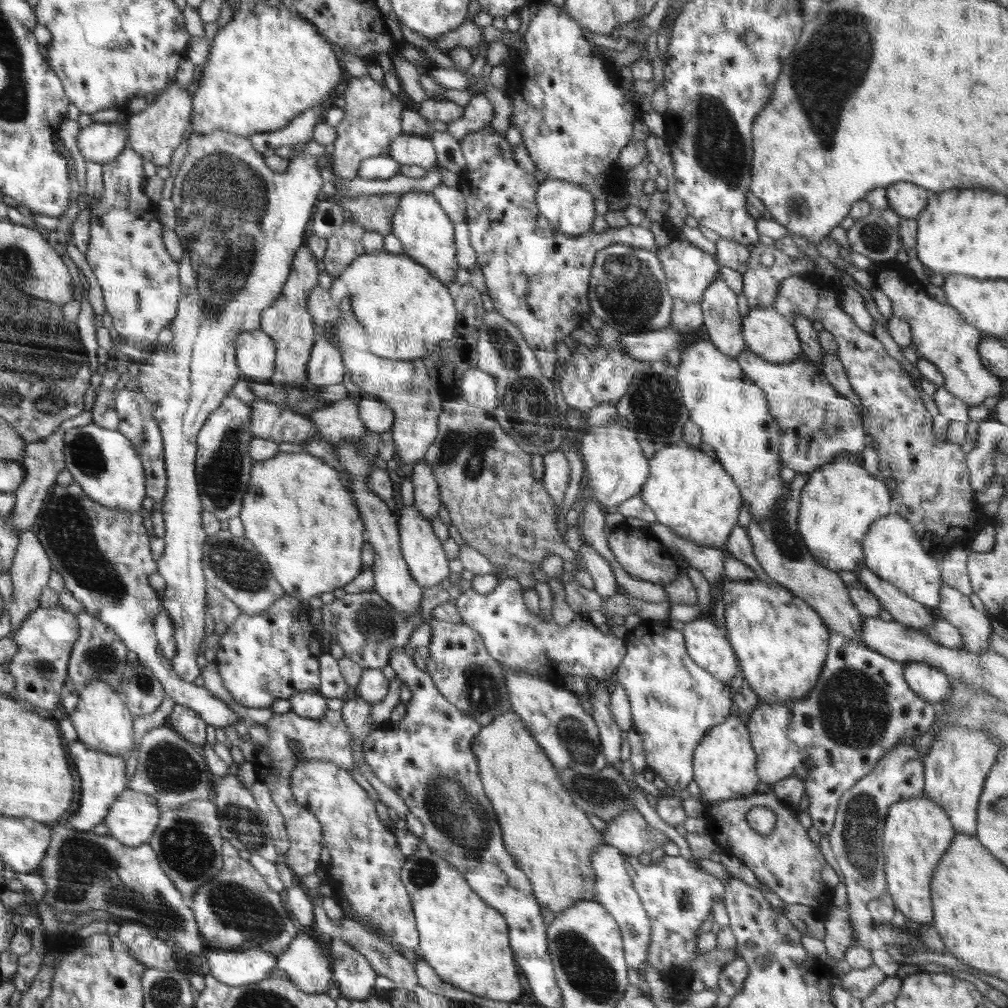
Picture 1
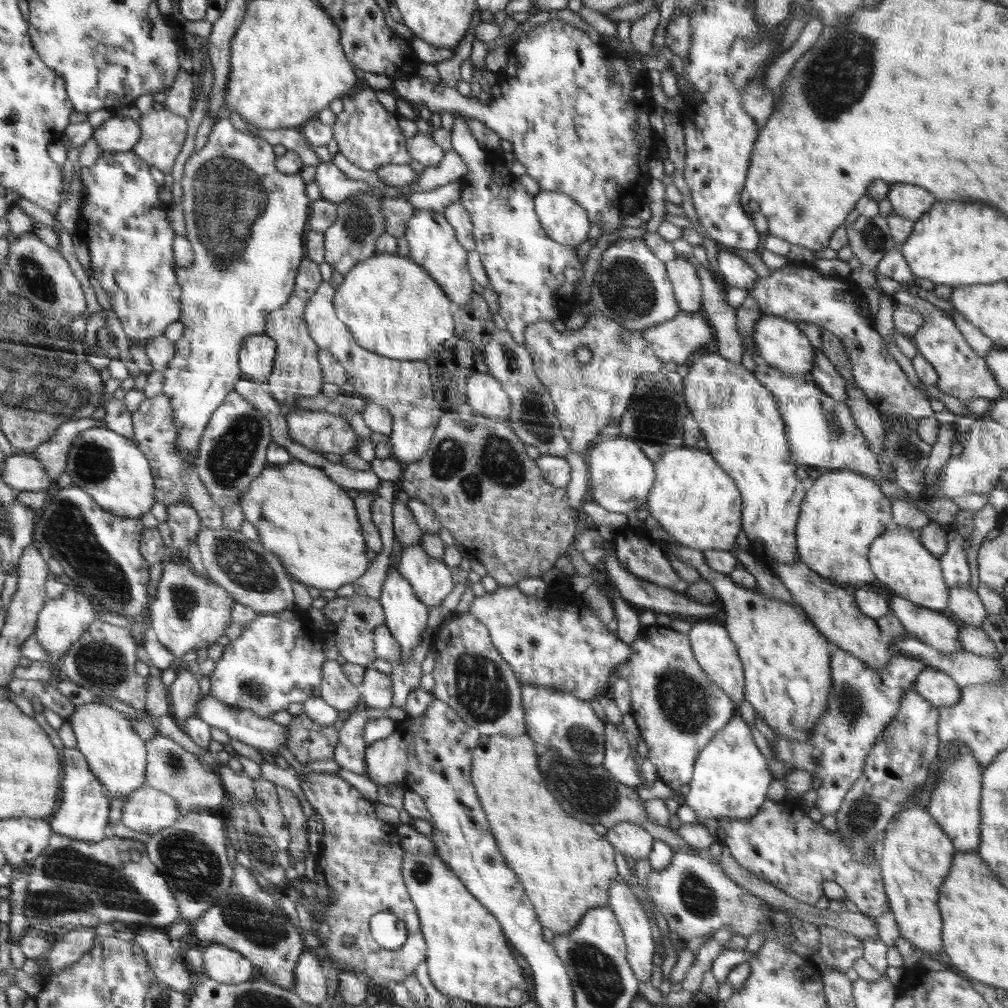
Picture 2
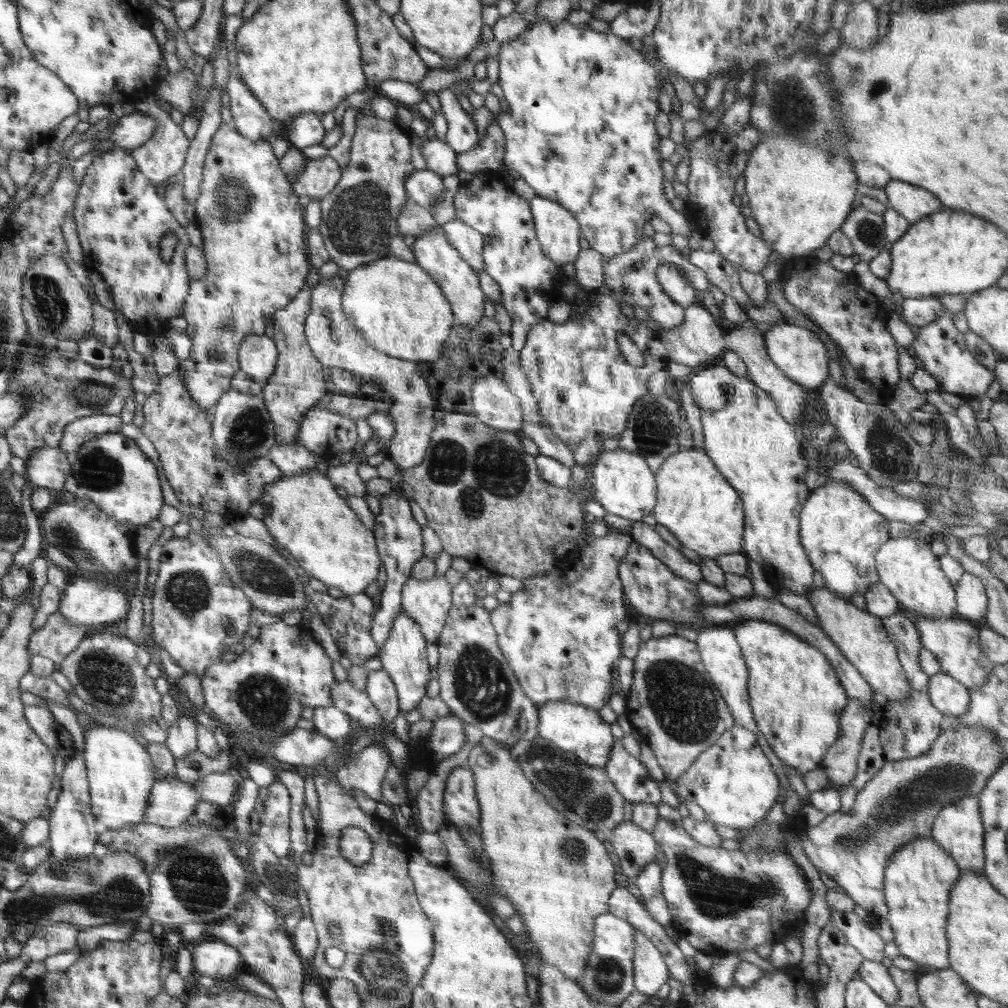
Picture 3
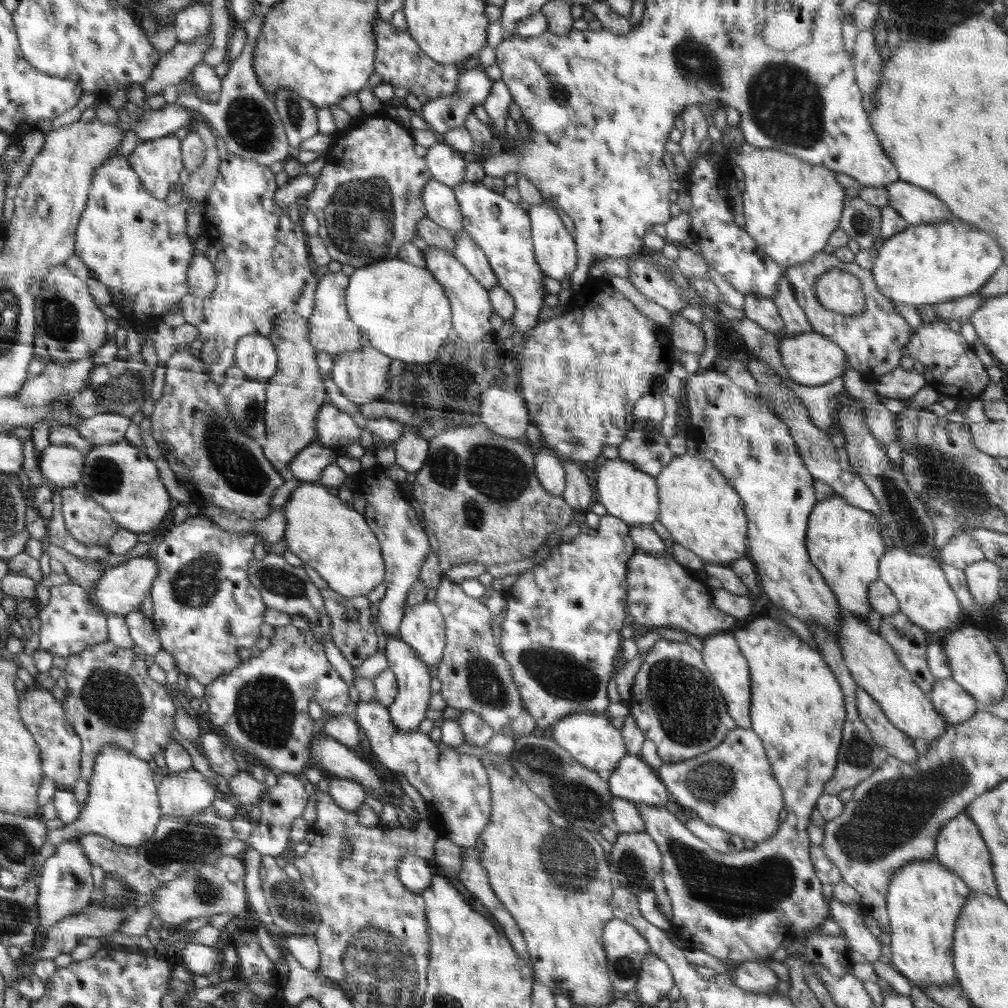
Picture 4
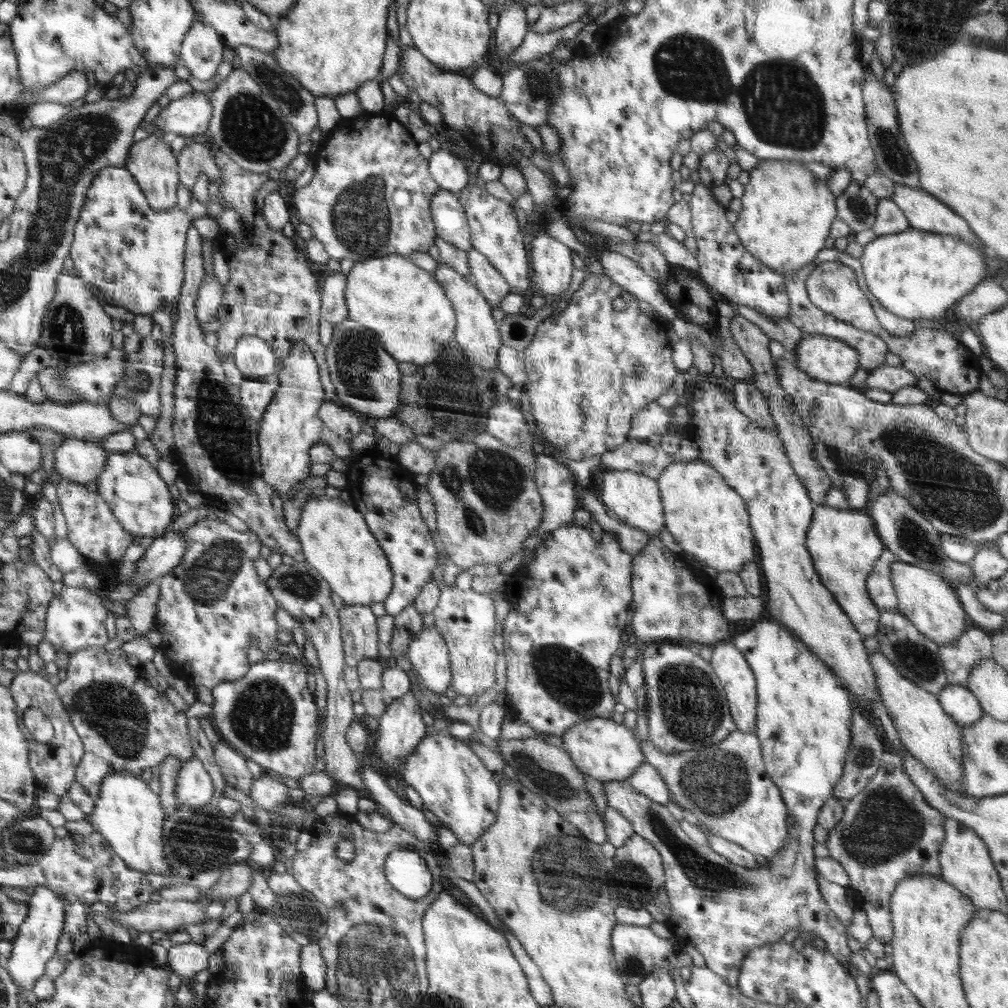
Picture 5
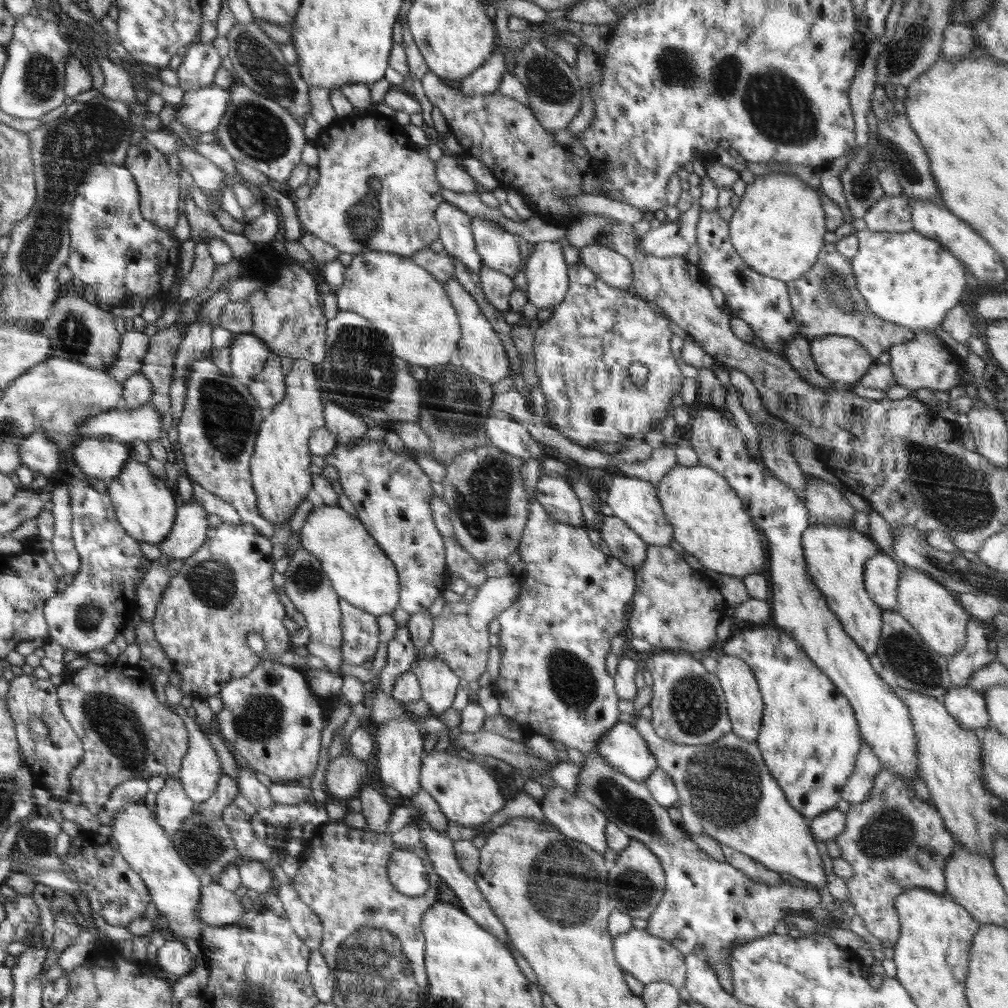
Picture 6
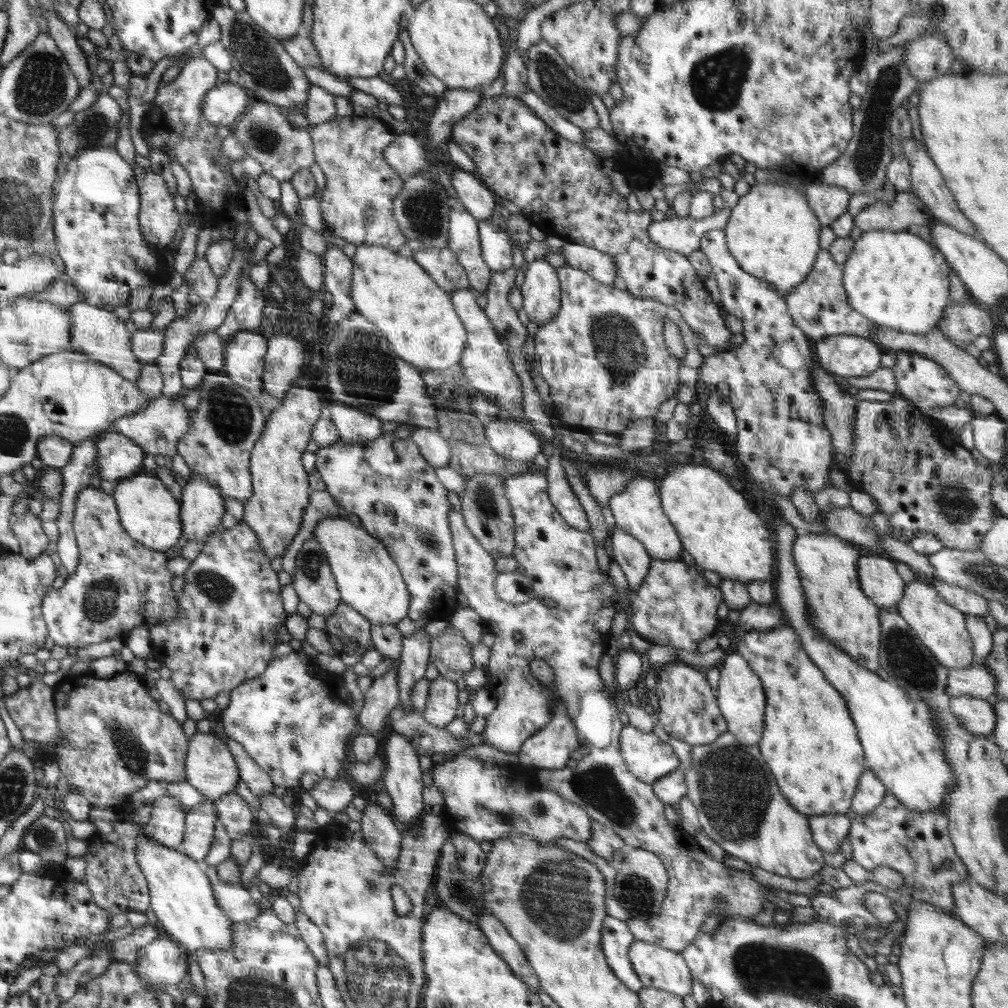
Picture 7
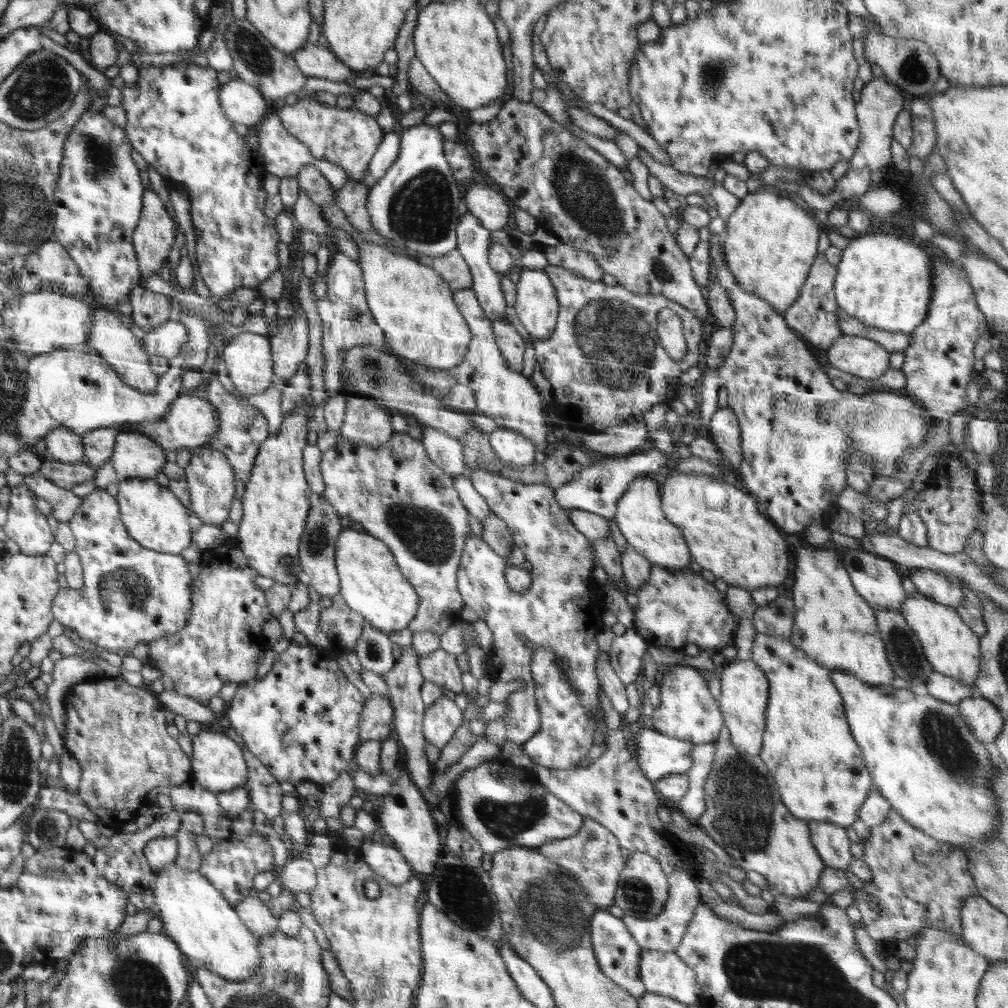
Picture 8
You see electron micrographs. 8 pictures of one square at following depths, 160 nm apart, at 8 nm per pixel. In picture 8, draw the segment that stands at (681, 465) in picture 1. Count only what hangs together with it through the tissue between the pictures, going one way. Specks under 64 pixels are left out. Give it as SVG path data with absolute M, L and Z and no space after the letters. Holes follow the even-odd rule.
M675 471L661 489L662 511L681 530L692 560L726 584L748 592L782 584L791 556L779 528L758 512L756 504L747 491L697 473Z

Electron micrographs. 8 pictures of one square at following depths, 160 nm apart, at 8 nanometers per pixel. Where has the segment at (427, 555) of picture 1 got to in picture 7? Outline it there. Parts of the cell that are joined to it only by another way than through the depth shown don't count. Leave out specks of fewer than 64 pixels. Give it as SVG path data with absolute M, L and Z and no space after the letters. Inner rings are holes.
M441 674L430 682L423 716L432 726L444 728L457 717L459 690L453 678L446 678Z

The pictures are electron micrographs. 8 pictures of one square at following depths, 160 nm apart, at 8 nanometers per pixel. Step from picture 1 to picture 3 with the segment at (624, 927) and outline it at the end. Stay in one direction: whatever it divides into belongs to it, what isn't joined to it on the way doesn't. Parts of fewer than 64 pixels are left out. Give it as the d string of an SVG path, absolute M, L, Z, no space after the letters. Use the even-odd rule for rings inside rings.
M636 928L634 932L634 987L636 992L653 997L660 987L668 981L670 972L666 967L662 954L654 947L654 944L642 935Z

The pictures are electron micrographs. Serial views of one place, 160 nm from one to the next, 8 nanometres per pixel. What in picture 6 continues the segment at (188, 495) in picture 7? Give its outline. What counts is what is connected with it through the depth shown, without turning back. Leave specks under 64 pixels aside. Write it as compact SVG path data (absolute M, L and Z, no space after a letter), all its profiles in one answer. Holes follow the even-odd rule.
M198 500L183 503L169 535L161 542L160 550L170 560L189 559L200 550L208 538L208 513Z

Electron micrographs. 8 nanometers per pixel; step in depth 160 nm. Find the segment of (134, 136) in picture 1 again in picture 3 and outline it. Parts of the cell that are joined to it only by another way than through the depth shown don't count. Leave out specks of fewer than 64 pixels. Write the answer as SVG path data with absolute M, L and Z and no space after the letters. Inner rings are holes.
M149 94L142 96L135 102L136 110L156 119L157 122L155 123L157 125L152 138L147 140L142 146L133 149L134 160L138 160L137 167L142 168L142 172L145 173L155 187L160 182L164 182L166 178L170 178L174 174L180 174L180 170L185 166L184 156L186 156L186 150L188 150L188 146L191 143L188 142L185 131L180 130L180 126L170 118L169 112L162 110L157 102L154 95Z

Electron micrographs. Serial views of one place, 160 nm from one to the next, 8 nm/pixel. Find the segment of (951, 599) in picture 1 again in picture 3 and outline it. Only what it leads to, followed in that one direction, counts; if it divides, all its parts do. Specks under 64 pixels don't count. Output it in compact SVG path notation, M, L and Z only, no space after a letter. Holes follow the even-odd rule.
M965 572L955 587L956 610L960 618L982 623L987 613L988 597L983 582L974 574Z

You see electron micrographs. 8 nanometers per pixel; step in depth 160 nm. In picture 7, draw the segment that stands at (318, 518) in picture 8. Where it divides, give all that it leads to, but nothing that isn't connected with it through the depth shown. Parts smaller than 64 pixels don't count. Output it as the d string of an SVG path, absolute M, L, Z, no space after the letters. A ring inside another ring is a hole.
M314 535L304 541L296 556L296 571L290 584L300 601L326 618L333 614L342 601L325 549Z

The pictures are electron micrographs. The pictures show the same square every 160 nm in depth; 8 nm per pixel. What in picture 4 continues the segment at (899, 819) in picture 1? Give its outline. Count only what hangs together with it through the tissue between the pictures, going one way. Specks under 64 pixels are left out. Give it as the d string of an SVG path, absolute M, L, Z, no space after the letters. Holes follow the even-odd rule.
M912 860L908 864L902 865L893 875L888 885L887 895L886 895L886 908L889 917L890 924L890 935L892 936L892 959L891 962L898 969L897 972L903 977L906 977L912 986L919 987L924 990L926 987L950 987L952 983L956 983L957 976L953 966L953 954L952 954L952 944L954 937L954 926L956 925L956 920L960 917L960 910L964 907L964 903L968 900L971 895L971 890L969 889L964 881L957 875L954 874L949 868L940 864L938 861L934 860Z

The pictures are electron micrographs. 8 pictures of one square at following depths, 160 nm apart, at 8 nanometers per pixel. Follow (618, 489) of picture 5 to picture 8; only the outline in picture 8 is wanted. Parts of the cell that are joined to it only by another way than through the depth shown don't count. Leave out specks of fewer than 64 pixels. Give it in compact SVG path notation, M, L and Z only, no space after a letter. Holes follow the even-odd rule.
M648 476L634 479L616 504L613 516L616 526L632 548L639 552L652 565L679 570L690 566L691 554L682 536L681 530L672 524L661 508L661 490L659 485Z

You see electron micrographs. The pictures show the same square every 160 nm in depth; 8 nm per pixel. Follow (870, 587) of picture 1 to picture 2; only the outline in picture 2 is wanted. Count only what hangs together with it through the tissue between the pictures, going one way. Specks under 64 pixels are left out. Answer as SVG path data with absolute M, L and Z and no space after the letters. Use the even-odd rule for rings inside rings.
M893 596L888 599L890 610L901 621L908 635L947 654L964 649L959 639L959 626L950 618L939 614L939 611Z

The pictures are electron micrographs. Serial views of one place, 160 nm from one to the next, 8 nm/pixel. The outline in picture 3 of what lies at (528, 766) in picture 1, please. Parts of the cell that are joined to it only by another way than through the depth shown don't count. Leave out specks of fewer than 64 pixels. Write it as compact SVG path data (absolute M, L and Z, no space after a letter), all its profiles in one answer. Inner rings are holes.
M484 735L478 745L470 751L468 762L466 766L471 768L475 780L476 796L480 805L480 822L479 829L481 830L481 843L483 844L483 851L489 859L491 872L493 872L493 880L496 880L497 888L501 888L501 893L505 896L516 909L516 913L522 917L522 923L526 927L526 935L528 939L536 945L538 949L541 964L549 964L550 967L556 967L558 971L564 973L566 977L572 981L580 981L582 971L586 967L588 957L592 953L592 941L594 941L594 921L598 916L607 914L611 892L616 888L616 881L614 876L618 872L617 863L611 854L611 849L607 843L601 842L596 839L595 833L591 830L584 828L582 825L576 824L568 820L561 812L552 808L546 802L544 795L538 792L526 778L522 772L522 765L524 762L515 761L510 755L510 747L499 740L491 739L489 736Z

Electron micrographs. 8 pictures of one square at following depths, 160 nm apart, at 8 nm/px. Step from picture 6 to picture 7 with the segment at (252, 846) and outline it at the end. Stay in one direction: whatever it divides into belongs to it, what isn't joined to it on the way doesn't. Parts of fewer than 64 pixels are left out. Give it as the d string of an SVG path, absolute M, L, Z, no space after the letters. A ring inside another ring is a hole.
M229 793L214 801L218 820L226 827L231 840L240 839L256 822L253 810L237 793Z

